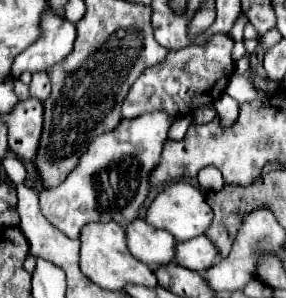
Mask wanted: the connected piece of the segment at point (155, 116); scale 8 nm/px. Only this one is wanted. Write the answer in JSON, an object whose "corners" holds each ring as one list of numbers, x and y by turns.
{"corners":[[160,111,144,113,134,119,122,119,114,131,94,137,66,181,50,189,40,189,42,215,70,239,78,239,80,229,90,221,116,221,118,225,126,225,136,219,148,195,148,173,160,159,172,121,170,115]]}

